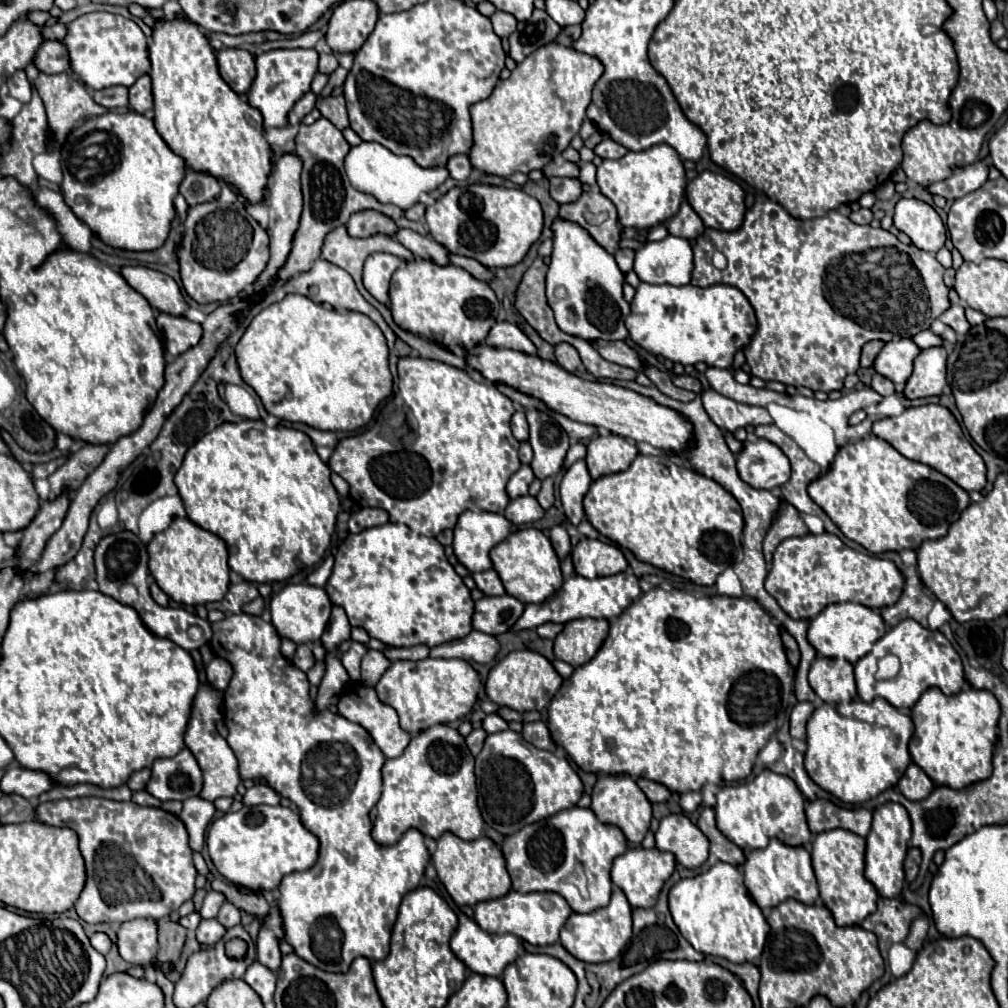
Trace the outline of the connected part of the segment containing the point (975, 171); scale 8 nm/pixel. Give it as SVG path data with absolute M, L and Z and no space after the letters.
M979 159L965 167L953 167L953 175L949 179L931 183L925 187L931 195L941 195L945 199L959 199L967 193L977 191L989 177L989 163Z

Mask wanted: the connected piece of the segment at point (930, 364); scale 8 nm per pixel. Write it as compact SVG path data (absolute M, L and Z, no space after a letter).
M943 347L923 349L915 359L915 369L909 381L903 387L905 399L925 399L941 395L943 387L947 385L945 379L945 359L947 351Z

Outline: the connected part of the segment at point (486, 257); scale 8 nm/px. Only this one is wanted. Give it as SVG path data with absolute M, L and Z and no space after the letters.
M469 183L467 187L453 187L439 197L425 213L431 237L449 253L477 259L481 265L515 267L523 261L529 247L541 237L543 211L535 197L521 189L507 189L495 185Z

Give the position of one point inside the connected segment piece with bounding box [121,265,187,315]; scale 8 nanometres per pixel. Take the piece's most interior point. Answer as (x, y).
(161, 291)

